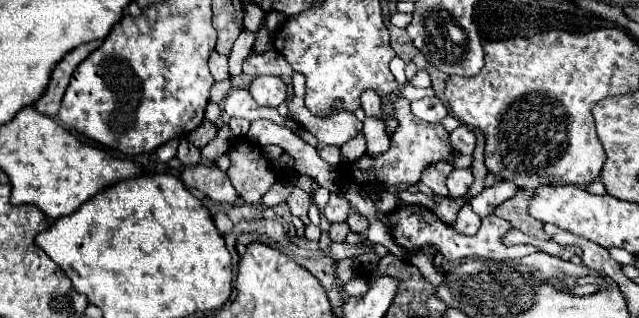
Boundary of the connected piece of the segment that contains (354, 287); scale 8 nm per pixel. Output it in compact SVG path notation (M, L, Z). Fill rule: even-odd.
M357 275L355 279L351 279L349 283L343 285L343 293L345 295L361 295L365 293L369 287L367 287L367 279L363 275Z

